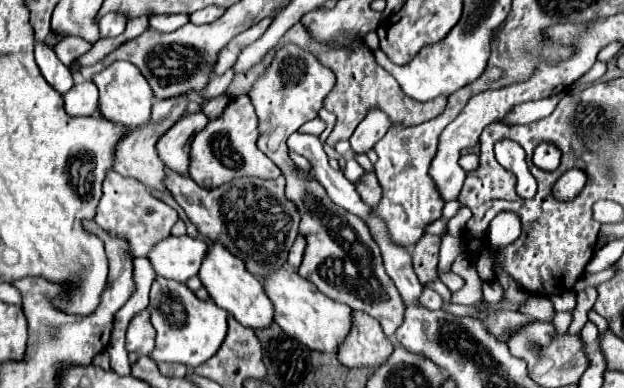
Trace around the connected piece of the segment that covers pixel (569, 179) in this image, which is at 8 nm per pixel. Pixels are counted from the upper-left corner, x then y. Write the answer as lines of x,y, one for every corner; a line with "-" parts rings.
566,170
564,176
560,176
552,188
552,194
560,202
574,200
586,184
586,174
582,170

